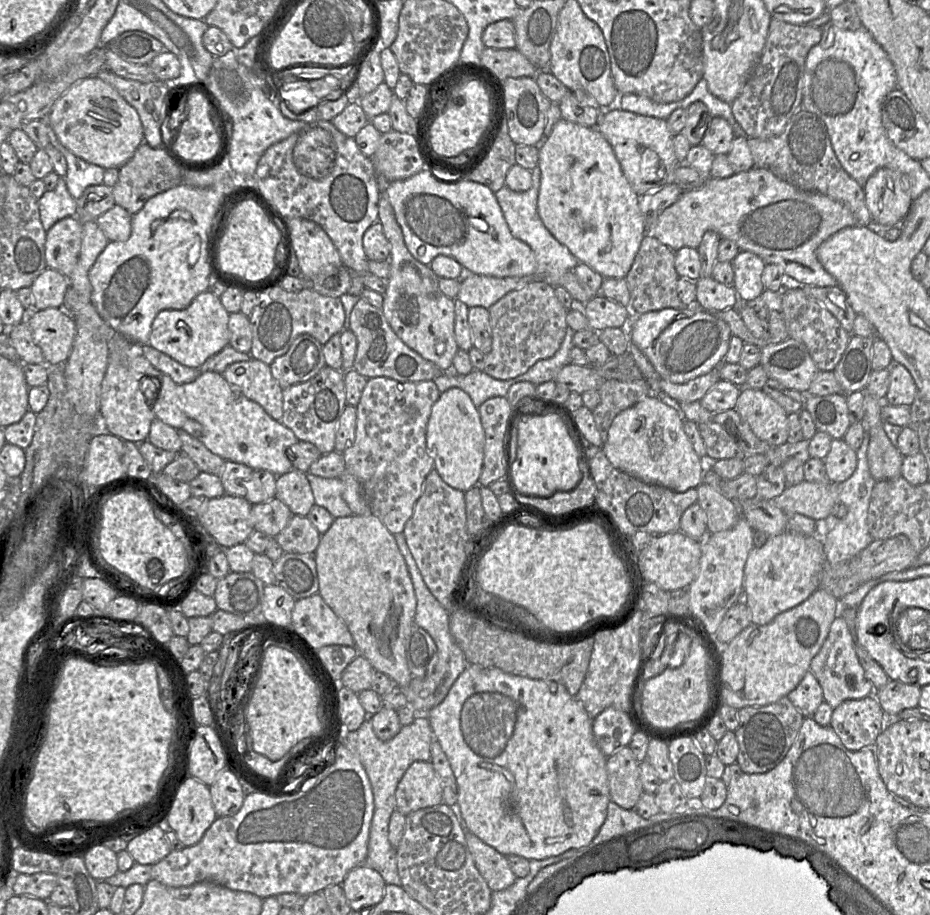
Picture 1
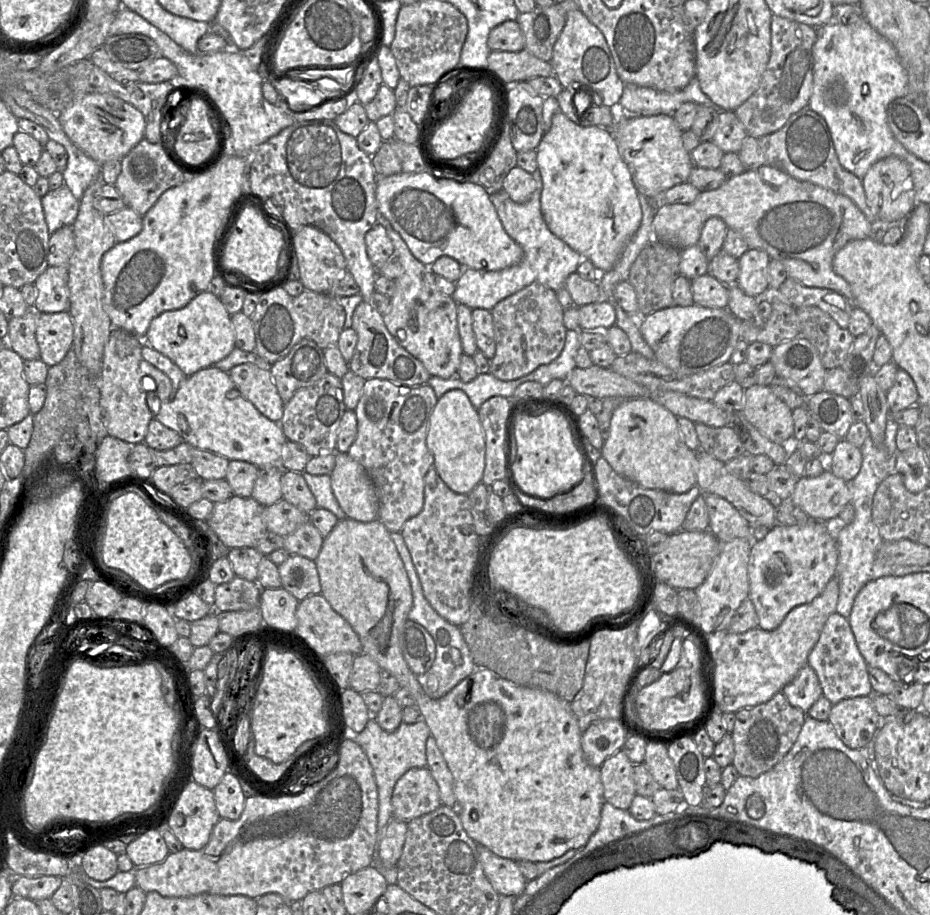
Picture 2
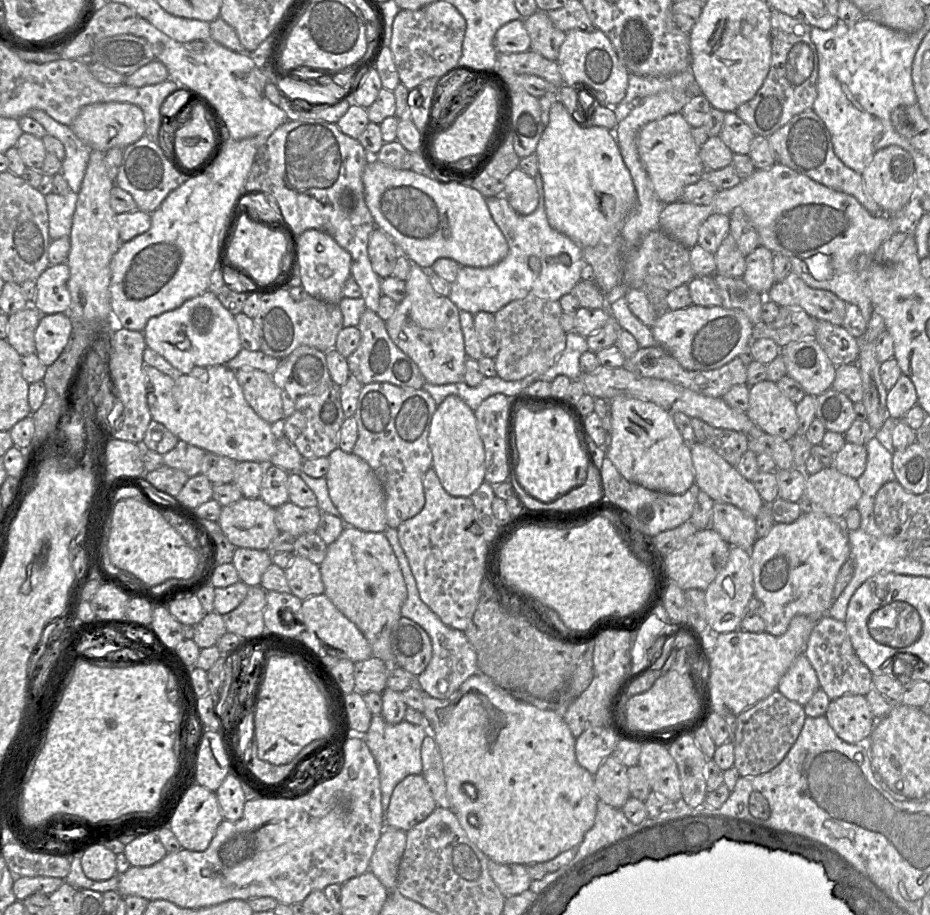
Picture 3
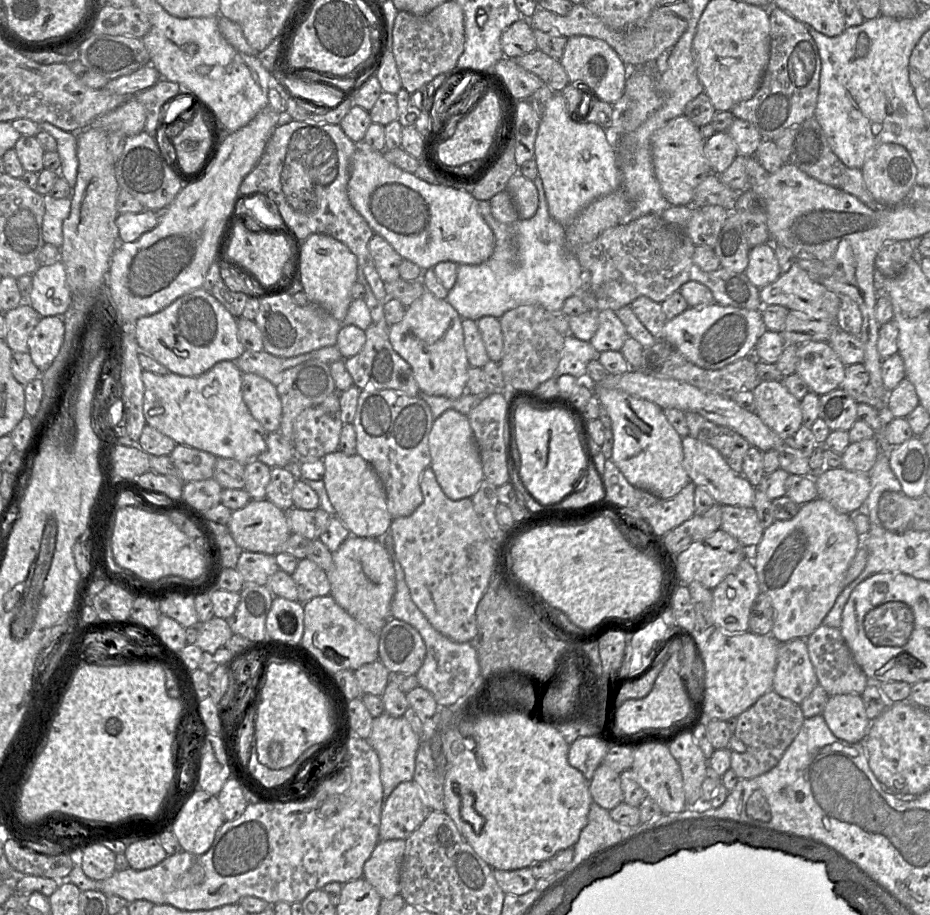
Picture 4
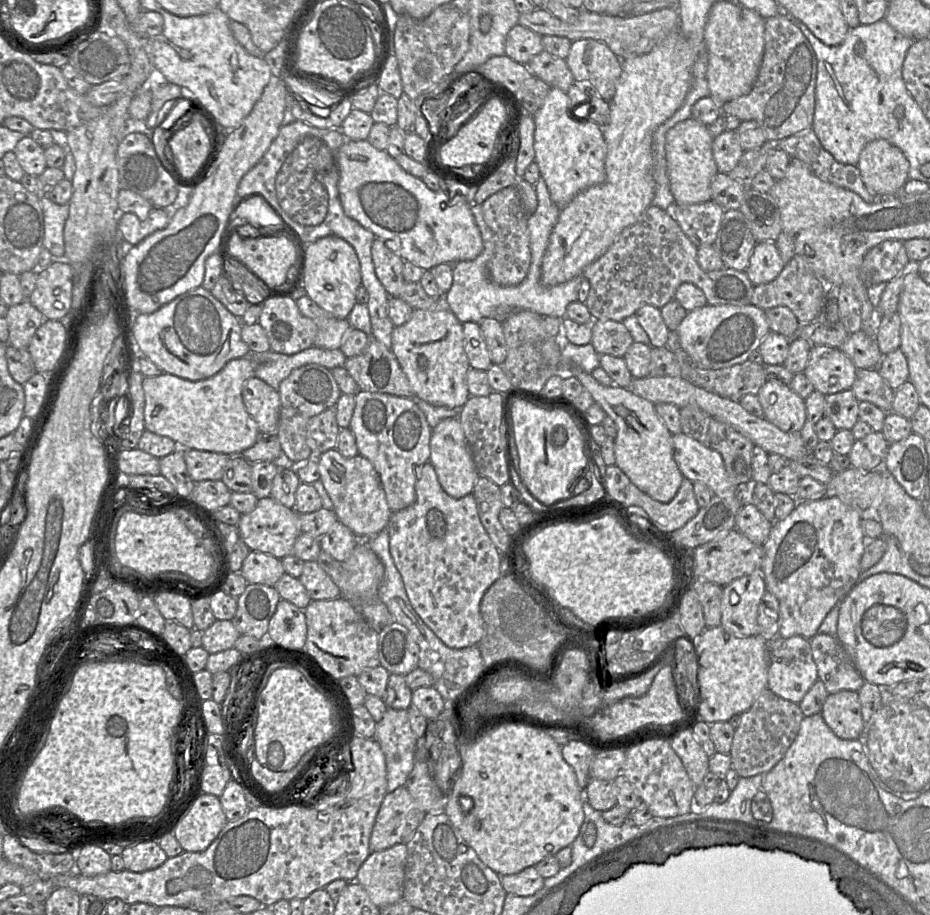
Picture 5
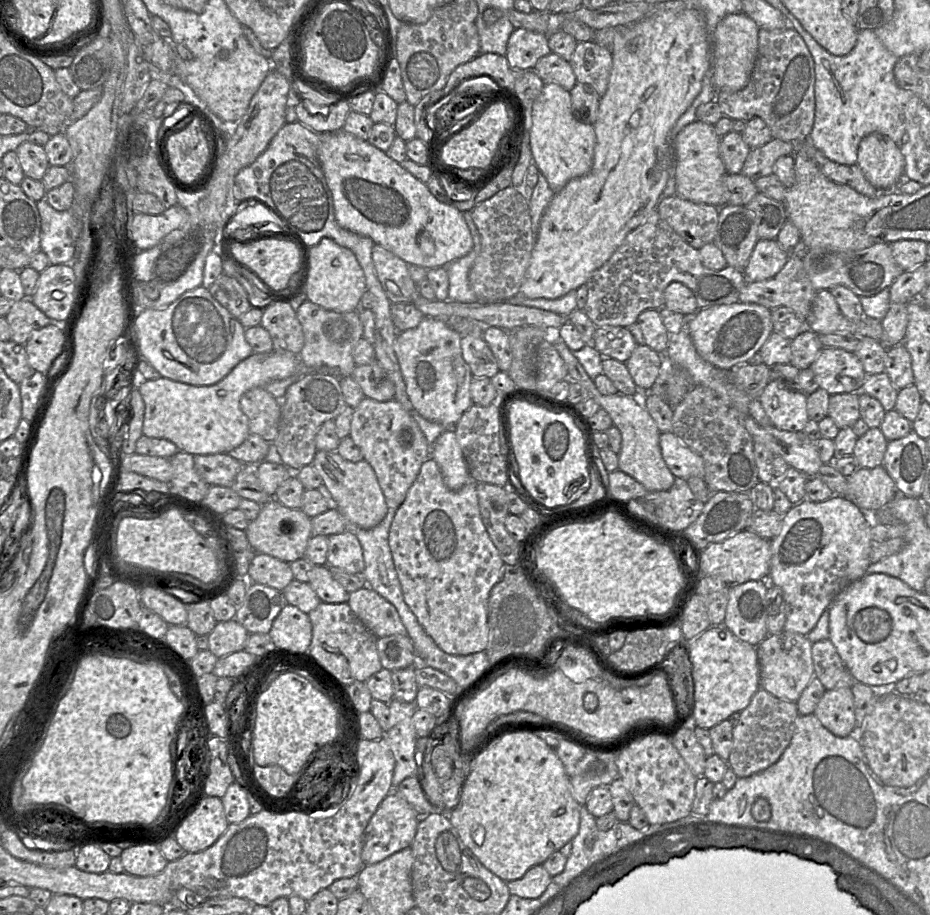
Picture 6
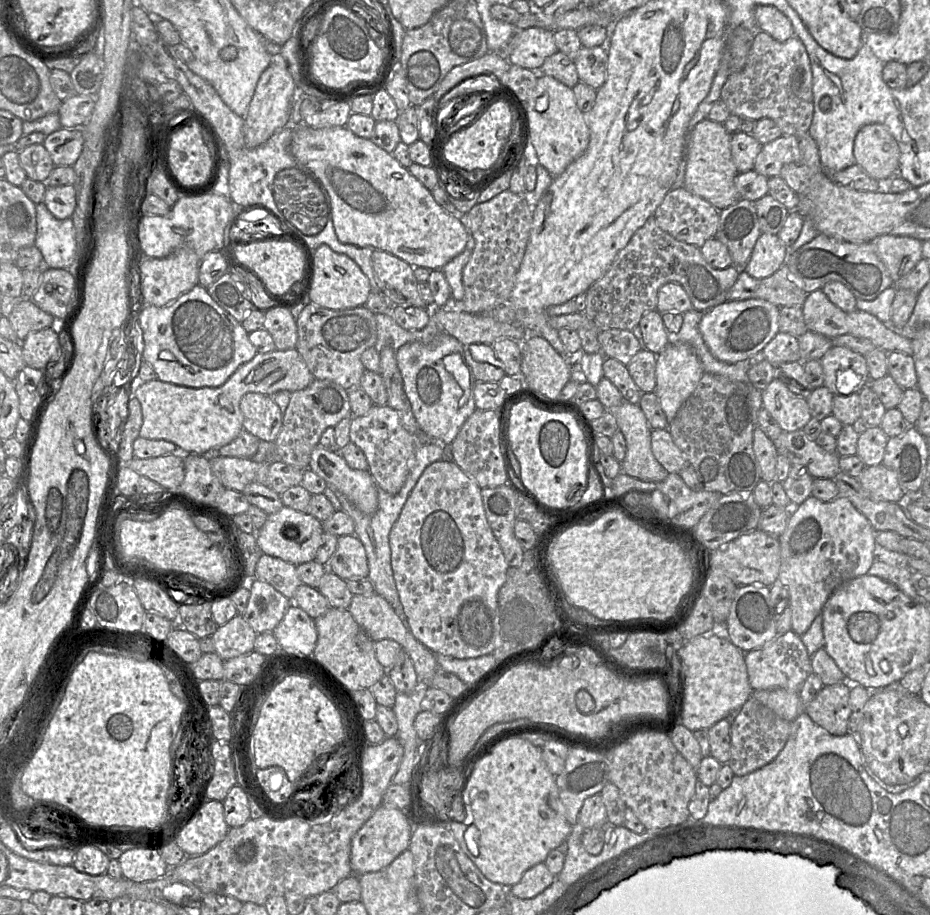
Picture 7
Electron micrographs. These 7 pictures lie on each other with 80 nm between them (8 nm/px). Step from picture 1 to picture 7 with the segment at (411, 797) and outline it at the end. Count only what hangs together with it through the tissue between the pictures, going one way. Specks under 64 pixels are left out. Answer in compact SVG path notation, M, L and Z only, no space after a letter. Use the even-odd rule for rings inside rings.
M382 804L352 838L350 864L353 874L380 871L389 866L402 852L409 849L416 819L408 811Z

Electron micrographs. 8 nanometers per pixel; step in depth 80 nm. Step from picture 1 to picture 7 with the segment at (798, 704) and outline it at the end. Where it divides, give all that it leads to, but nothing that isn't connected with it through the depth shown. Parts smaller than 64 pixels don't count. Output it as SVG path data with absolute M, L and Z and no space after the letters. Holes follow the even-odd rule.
M790 630L778 634L771 642L763 647L744 654L748 680L752 690L782 688L787 691L799 692L806 678L813 672L811 656L799 635Z

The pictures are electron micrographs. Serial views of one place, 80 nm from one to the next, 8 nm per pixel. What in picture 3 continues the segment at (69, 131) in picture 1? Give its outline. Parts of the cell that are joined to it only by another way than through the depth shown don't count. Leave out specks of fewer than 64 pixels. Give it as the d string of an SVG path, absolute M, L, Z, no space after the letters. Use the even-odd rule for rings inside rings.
M96 103L83 107L70 128L94 152L106 153L118 147L125 149L145 135L146 125L140 107L131 103Z

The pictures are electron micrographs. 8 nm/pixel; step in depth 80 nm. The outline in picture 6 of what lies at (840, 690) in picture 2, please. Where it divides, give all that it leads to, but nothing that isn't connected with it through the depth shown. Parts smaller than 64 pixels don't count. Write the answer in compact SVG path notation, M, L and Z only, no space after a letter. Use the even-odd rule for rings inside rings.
M829 639L813 643L811 653L814 675L820 680L826 690L852 687L855 679Z

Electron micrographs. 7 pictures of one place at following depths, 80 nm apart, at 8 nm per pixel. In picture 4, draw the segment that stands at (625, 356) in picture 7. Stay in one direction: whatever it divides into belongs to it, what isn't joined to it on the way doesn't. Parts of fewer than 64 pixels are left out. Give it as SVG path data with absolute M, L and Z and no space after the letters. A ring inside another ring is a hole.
M609 309L598 311L598 328L590 344L598 353L620 351L628 337L626 329L615 312Z

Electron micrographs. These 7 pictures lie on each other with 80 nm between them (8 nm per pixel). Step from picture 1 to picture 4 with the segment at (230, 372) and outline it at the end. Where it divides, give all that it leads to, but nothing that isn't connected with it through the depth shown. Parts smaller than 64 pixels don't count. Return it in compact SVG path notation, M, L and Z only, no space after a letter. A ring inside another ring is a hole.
M243 373L242 397L252 416L268 433L280 431L282 404L274 384L256 374Z

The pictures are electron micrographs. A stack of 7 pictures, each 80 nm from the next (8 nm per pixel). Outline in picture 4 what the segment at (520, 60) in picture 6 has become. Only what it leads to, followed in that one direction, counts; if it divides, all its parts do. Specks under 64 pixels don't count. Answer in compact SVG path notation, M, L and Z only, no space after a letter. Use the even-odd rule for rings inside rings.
M521 18L509 26L501 35L501 48L503 55L511 59L537 50L536 39L529 20Z

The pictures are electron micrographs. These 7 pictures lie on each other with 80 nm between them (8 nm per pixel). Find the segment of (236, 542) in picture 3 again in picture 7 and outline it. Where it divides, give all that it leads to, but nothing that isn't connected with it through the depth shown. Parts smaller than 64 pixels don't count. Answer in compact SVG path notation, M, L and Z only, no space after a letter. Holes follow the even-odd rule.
M283 506L277 512L268 515L265 524L255 532L255 537L263 554L299 565L315 560L323 534L322 522L313 515Z

